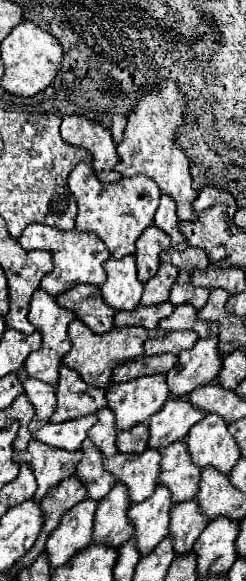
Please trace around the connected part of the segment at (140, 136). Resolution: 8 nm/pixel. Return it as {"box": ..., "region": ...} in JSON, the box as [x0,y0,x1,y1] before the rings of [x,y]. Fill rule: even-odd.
{"box":[115,87,197,221],"region":[[[155,87],[143,89],[137,99],[139,101],[135,101],[131,113],[127,115],[127,127],[125,127],[125,133],[123,133],[123,141],[117,145],[117,153],[119,153],[121,161],[119,161],[115,171],[119,171],[123,177],[133,177],[133,175],[139,175],[139,173],[143,173],[147,177],[153,177],[155,183],[159,185],[159,189],[169,193],[175,199],[177,217],[181,221],[195,221],[197,213],[193,209],[193,201],[197,199],[197,191],[193,189],[193,181],[191,181],[191,173],[189,173],[189,157],[185,155],[183,147],[177,143],[177,131],[179,131],[179,125],[181,125],[183,107],[179,109],[179,107],[173,105],[173,91],[161,91],[157,95]]]}

